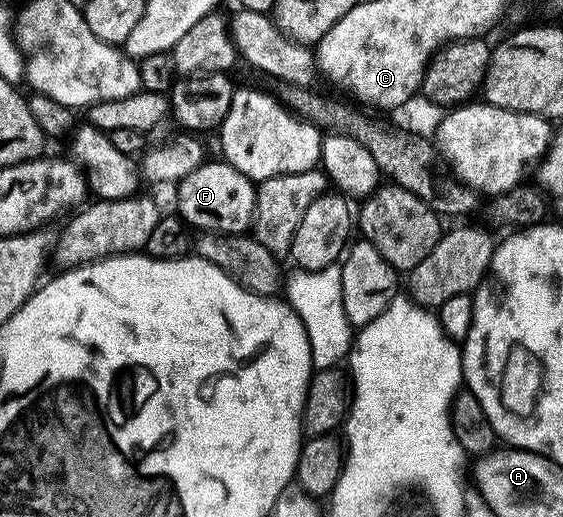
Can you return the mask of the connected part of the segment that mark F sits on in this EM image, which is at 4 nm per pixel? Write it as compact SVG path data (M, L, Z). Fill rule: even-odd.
M216 159L210 164L198 163L179 181L176 211L186 225L194 224L206 233L244 233L252 223L253 206L257 201L254 181L226 164L224 159Z

